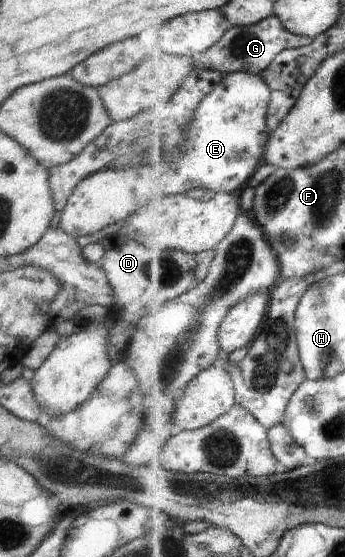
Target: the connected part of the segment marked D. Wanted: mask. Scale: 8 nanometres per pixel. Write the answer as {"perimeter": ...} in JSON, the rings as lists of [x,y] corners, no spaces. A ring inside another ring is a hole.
{"perimeter":[[[119,233],[99,239],[97,243],[105,250],[99,266],[105,271],[107,280],[113,288],[112,305],[125,309],[125,311],[119,311],[119,317],[129,321],[133,326],[147,311],[155,307],[163,309],[167,303],[180,298],[197,285],[198,254],[183,250],[159,251],[153,247],[145,248],[138,241]],[[159,277],[167,277],[167,279],[159,279]]]}

